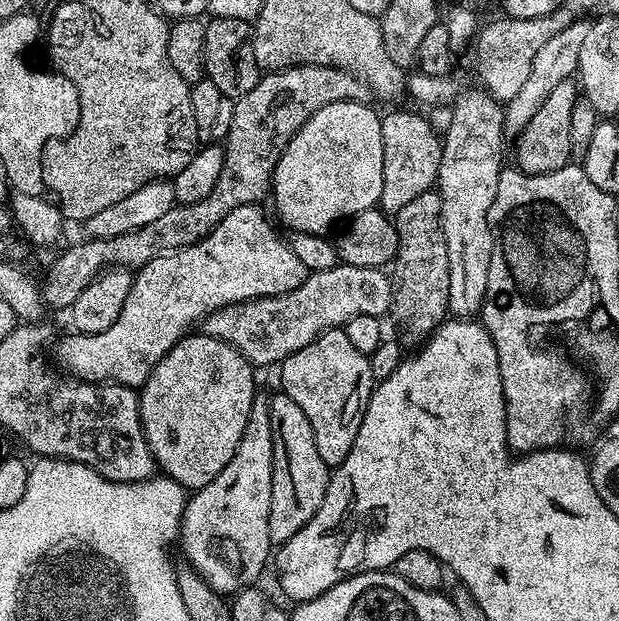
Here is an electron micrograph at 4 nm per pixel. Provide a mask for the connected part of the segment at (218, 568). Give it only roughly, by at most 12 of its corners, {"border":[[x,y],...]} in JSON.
{"border":[[255,392],[236,455],[182,516],[185,560],[223,595],[272,557],[274,444]]}

